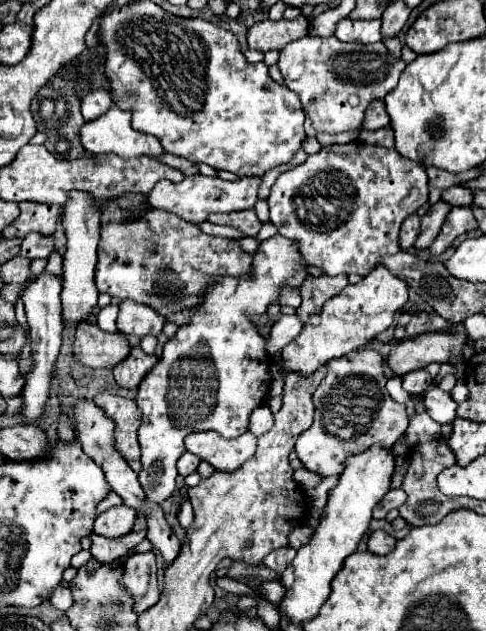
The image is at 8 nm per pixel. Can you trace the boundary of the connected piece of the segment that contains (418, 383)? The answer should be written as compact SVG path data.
M413 370L409 372L405 378L403 378L403 388L409 392L409 394L423 394L429 386L433 384L433 378L429 376L427 370Z

